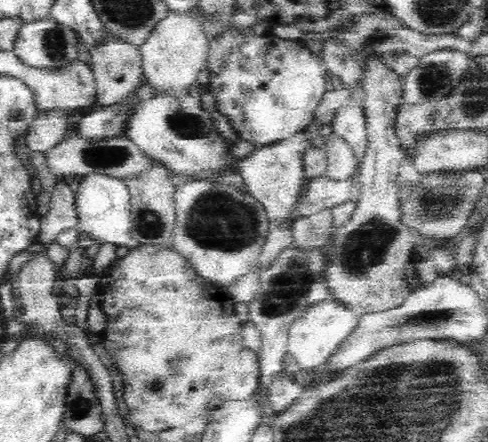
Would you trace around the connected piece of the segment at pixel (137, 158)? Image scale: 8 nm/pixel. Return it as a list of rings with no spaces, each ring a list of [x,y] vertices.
[[[73,130],[57,145],[44,152],[46,164],[55,175],[110,175],[119,179],[144,174],[150,170],[153,159],[146,155],[126,134],[111,138],[87,138]]]

